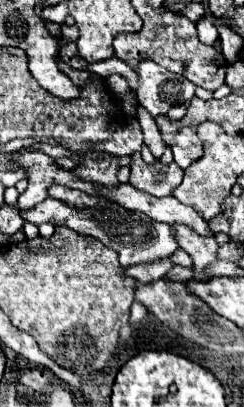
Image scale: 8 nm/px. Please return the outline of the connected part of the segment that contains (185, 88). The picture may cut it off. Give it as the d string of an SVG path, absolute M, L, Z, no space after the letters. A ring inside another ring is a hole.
M148 58L140 60L136 74L138 74L136 90L138 104L144 106L152 116L166 114L172 106L186 104L194 98L196 86L190 80L158 66Z

